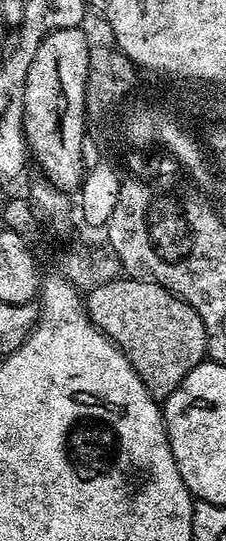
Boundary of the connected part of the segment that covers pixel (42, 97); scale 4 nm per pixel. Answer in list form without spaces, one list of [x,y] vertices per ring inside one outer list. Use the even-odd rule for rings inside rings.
[[[84,28],[55,31],[39,43],[39,51],[35,51],[35,59],[31,63],[31,71],[27,71],[27,87],[23,95],[23,127],[25,128],[25,144],[28,152],[37,160],[42,169],[44,180],[50,181],[55,188],[62,191],[80,190],[82,180],[87,172],[83,163],[83,141],[87,136],[87,120],[85,114],[85,92],[89,77],[89,51],[91,41],[85,38]]]

